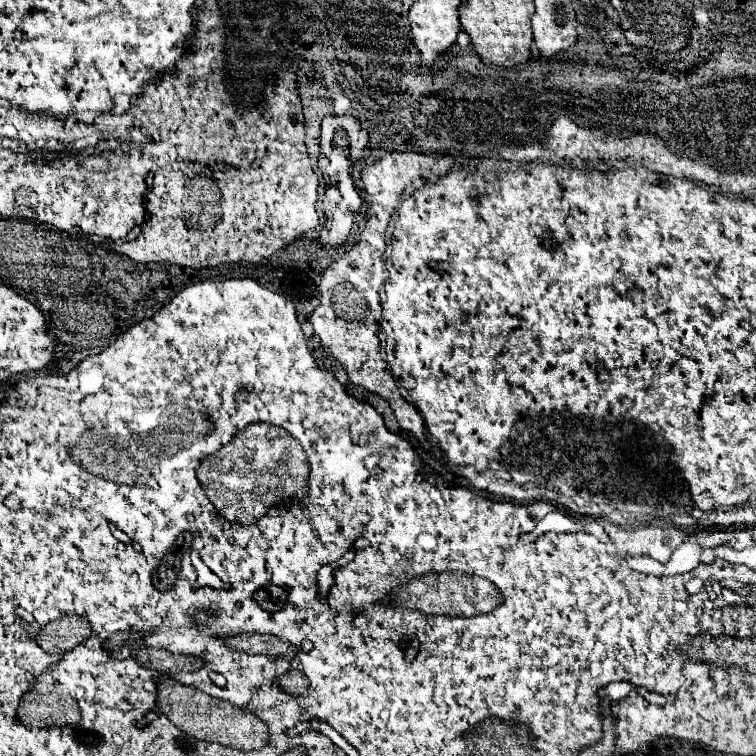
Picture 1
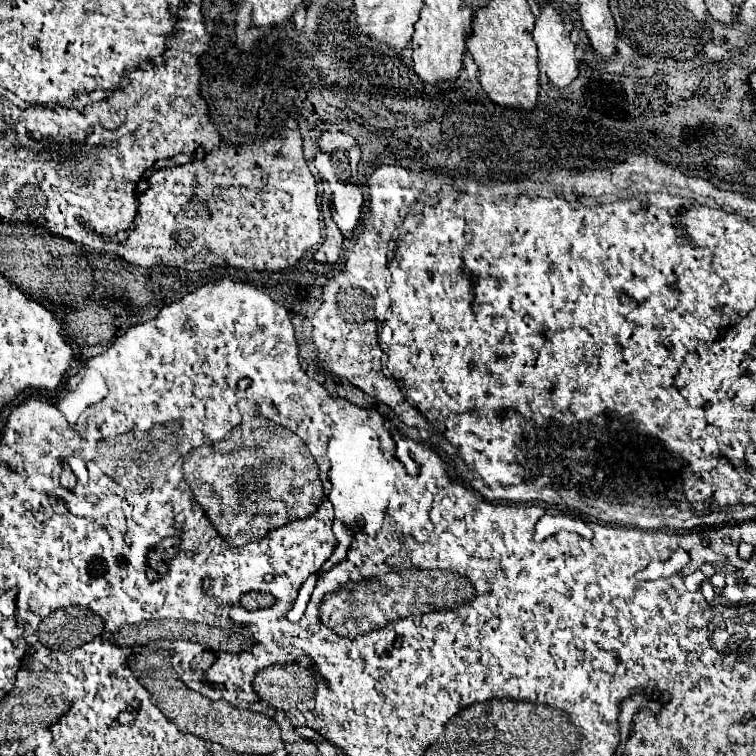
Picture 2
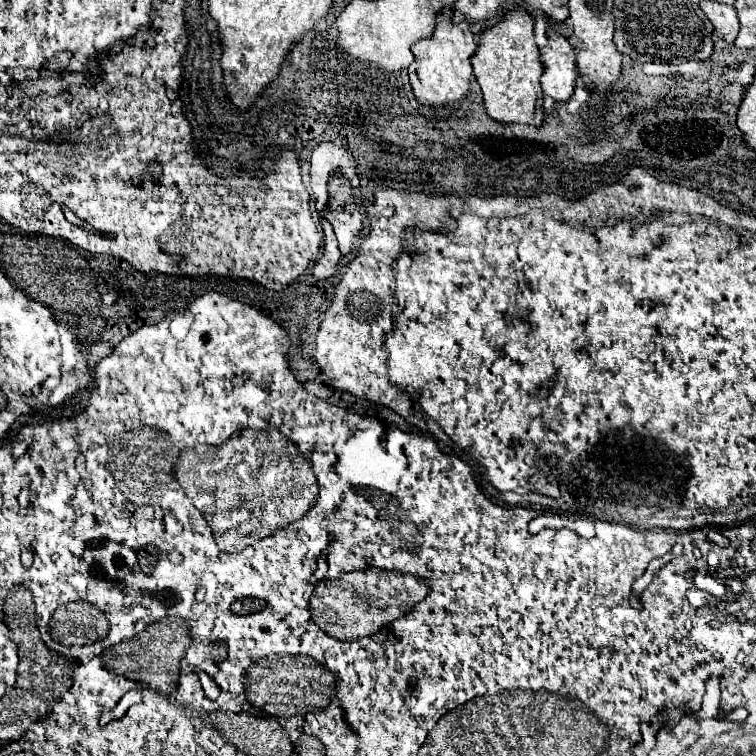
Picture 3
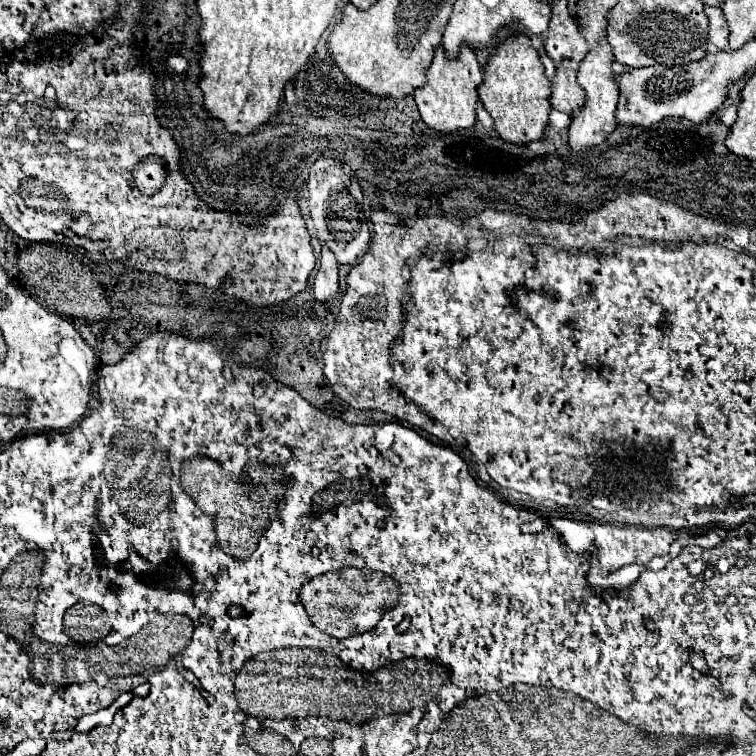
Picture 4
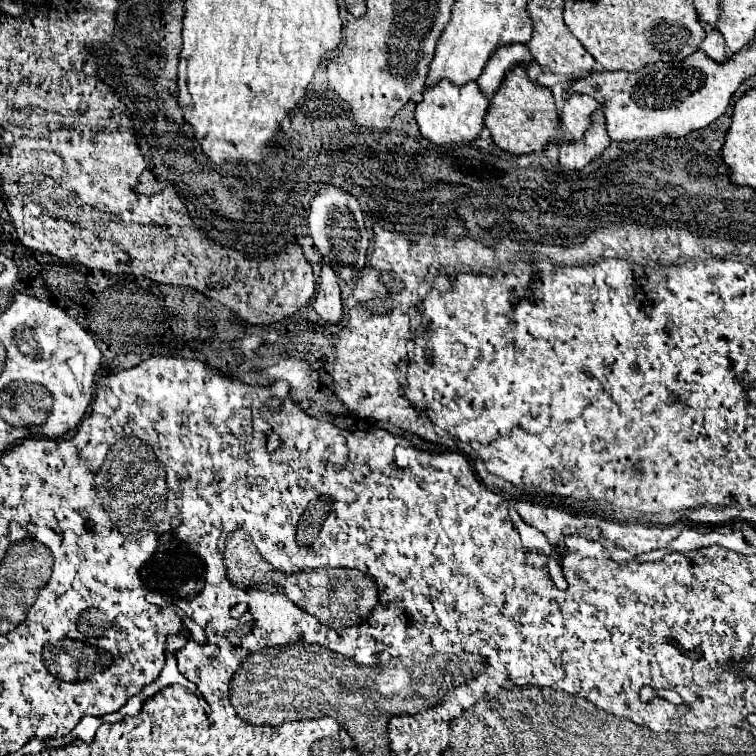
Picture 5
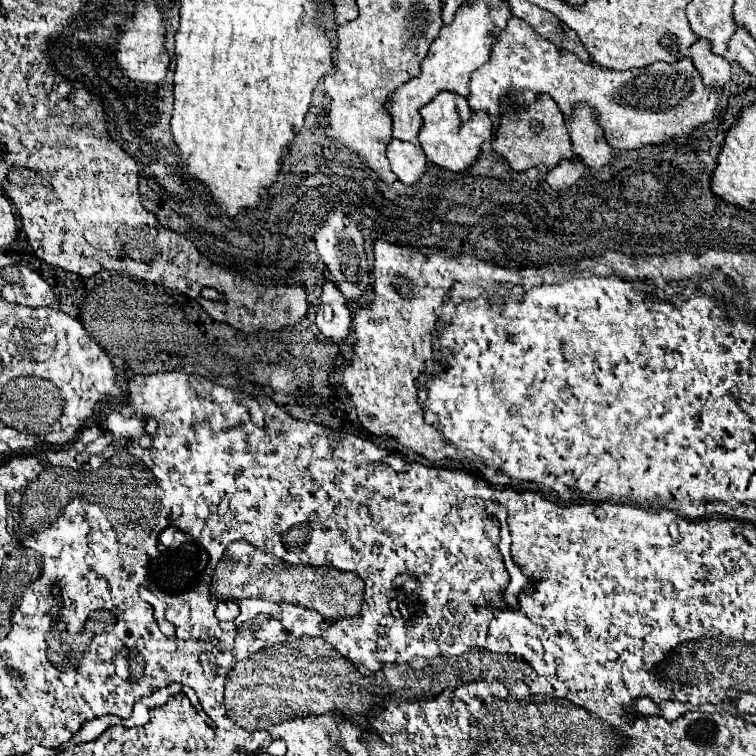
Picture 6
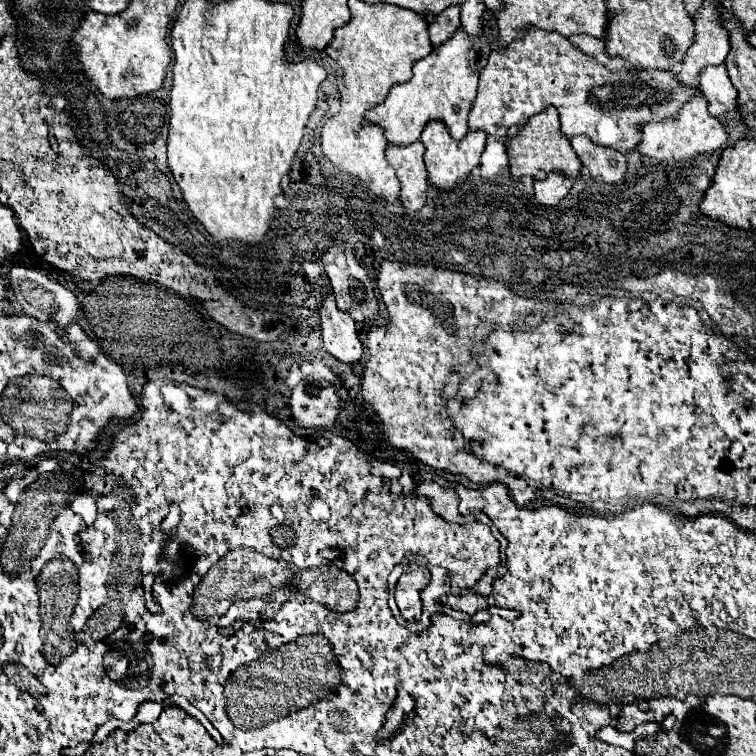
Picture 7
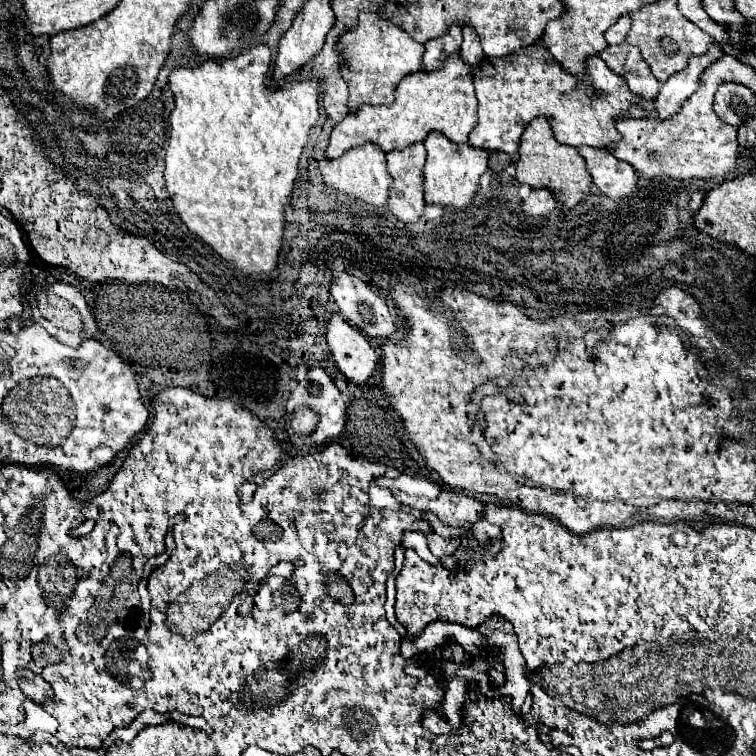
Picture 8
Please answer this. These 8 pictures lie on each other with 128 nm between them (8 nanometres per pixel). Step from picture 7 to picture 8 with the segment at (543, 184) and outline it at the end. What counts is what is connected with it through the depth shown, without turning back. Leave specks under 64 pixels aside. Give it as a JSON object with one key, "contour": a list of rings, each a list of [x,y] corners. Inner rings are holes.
{"contour":[[[534,188],[532,194],[522,202],[522,212],[526,216],[544,216],[558,206],[554,194],[548,188]]]}

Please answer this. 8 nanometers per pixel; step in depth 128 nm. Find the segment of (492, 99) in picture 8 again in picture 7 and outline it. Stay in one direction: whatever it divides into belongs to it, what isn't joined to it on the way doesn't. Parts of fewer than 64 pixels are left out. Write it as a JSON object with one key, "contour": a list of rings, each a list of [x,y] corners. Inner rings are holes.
{"contour":[[[530,28],[522,38],[512,40],[504,50],[494,50],[488,58],[486,68],[480,72],[478,96],[472,102],[468,116],[470,130],[484,130],[488,136],[498,134],[498,140],[508,138],[508,128],[524,126],[526,120],[542,112],[546,106],[554,106],[562,120],[562,134],[572,138],[576,134],[586,134],[592,142],[614,148],[618,152],[634,150],[642,140],[642,124],[662,122],[666,118],[676,118],[680,108],[698,96],[700,90],[684,86],[678,82],[676,72],[670,70],[618,70],[610,72],[594,58],[576,50],[570,40],[558,32],[546,32],[540,28]]]}

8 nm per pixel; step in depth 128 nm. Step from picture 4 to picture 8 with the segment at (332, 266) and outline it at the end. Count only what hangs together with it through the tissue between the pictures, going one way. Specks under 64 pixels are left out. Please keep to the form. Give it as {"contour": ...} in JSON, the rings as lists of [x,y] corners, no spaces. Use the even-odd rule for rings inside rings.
{"contour":[[[340,314],[330,316],[326,342],[332,350],[336,366],[348,380],[364,384],[374,374],[378,354],[372,350],[362,332],[340,318]]]}

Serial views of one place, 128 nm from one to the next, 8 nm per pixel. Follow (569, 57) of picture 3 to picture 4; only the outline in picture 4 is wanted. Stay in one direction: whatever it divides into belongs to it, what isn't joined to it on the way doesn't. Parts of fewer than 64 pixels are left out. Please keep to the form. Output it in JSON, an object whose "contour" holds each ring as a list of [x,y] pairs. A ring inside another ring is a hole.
{"contour":[[[562,60],[560,66],[556,66],[550,100],[556,110],[572,116],[584,106],[585,92],[577,83],[576,64],[572,60]]]}

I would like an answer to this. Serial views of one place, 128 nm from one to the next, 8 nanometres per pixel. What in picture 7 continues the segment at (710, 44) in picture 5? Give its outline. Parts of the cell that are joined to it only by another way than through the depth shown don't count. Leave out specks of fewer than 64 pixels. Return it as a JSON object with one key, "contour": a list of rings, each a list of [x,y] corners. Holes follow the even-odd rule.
{"contour":[[[706,66],[700,72],[700,90],[702,96],[708,100],[708,112],[712,116],[722,116],[736,106],[736,88],[732,86],[726,66]]]}

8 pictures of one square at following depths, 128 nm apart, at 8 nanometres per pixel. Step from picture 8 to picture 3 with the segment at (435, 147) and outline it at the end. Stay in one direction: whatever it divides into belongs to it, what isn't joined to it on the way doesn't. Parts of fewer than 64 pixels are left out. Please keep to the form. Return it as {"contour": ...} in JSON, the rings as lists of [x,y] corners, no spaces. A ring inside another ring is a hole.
{"contour":[[[442,8],[436,16],[436,26],[430,38],[424,38],[414,44],[414,64],[410,64],[410,84],[420,100],[420,104],[426,106],[438,106],[438,104],[454,104],[464,98],[470,86],[472,76],[472,64],[470,56],[476,52],[476,36],[470,30],[470,22],[462,20],[454,24],[454,8]]]}

